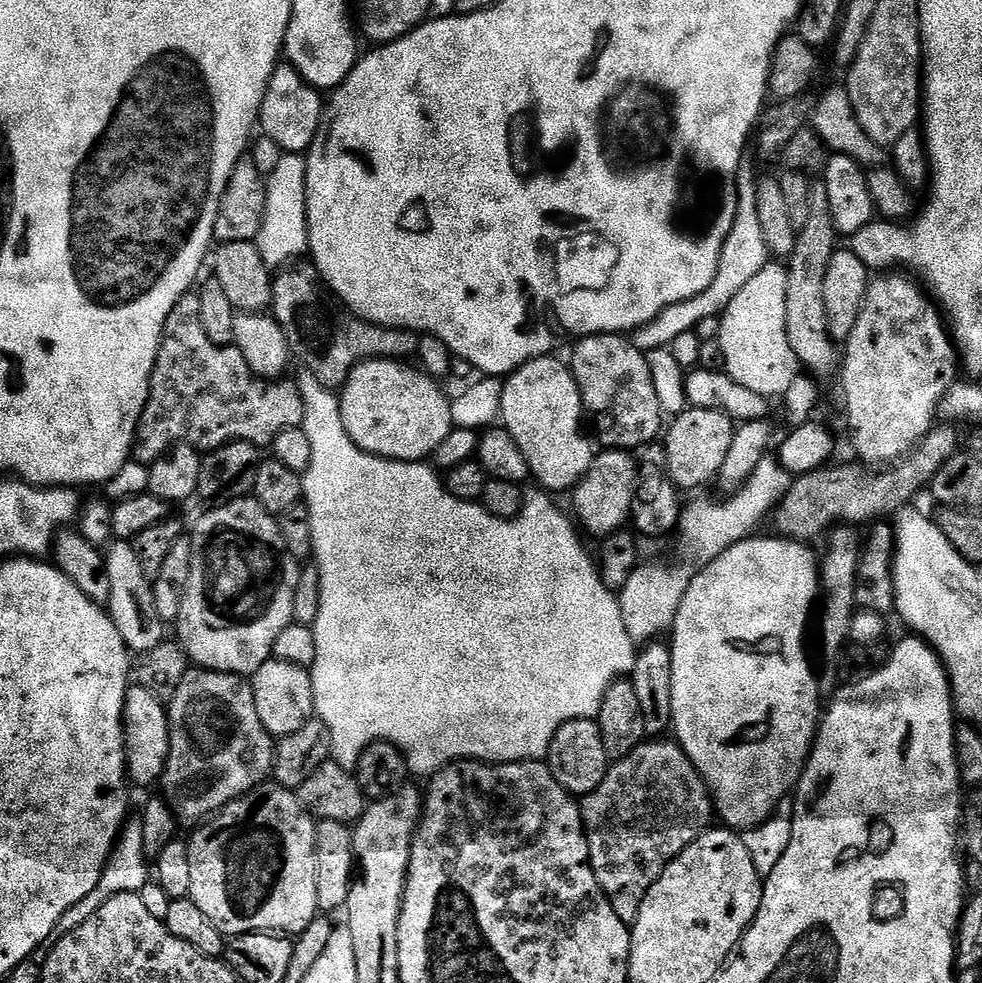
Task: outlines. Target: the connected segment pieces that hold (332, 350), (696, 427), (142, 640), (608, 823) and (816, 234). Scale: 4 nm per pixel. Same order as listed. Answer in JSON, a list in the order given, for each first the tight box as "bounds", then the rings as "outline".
[{"bounds":[270,262,420,390],"outline":[[[296,262],[275,273],[272,281],[270,312],[282,326],[282,330],[286,334],[288,349],[291,350],[293,357],[297,361],[300,359],[304,363],[303,367],[310,374],[314,374],[314,378],[318,378],[318,382],[322,382],[322,386],[326,386],[330,390],[343,389],[349,374],[366,360],[404,362],[409,359],[407,356],[415,357],[420,346],[420,336],[408,331],[407,328],[383,328],[380,324],[372,324],[369,320],[353,316],[347,307],[332,295],[324,281],[320,279],[315,264],[311,262]]]},{"bounds":[662,406,735,490],"outline":[[[688,406],[680,415],[677,415],[667,425],[662,436],[666,466],[676,487],[687,490],[687,488],[700,488],[711,480],[713,483],[720,475],[722,462],[726,462],[726,454],[730,451],[730,442],[735,433],[733,419],[718,409]]]},{"bounds":[103,539,166,654],"outline":[[[113,539],[103,555],[111,585],[106,611],[112,617],[118,634],[122,634],[122,642],[132,654],[154,650],[154,646],[158,646],[166,638],[164,632],[166,624],[160,619],[158,610],[154,606],[153,581],[143,569],[142,562],[135,553],[134,544],[126,540]]]},{"bounds":[580,738,714,926],"outline":[[[656,738],[639,744],[629,756],[615,761],[609,767],[606,778],[602,778],[602,786],[583,797],[580,804],[584,834],[588,838],[588,863],[594,870],[594,878],[606,894],[614,914],[618,914],[618,918],[622,918],[622,922],[629,926],[638,918],[638,910],[650,886],[654,886],[669,862],[679,852],[686,850],[686,846],[693,844],[714,820],[714,801],[708,785],[684,749],[675,742],[667,744],[666,741],[664,738]]]},{"bounds":[786,179,838,378],"outline":[[[813,179],[810,218],[806,218],[806,226],[798,229],[796,245],[786,260],[786,335],[799,363],[816,378],[832,376],[835,372],[837,375],[838,372],[838,344],[832,339],[826,322],[826,270],[830,267],[830,258],[838,250],[836,240],[838,233],[834,218],[830,218],[830,198],[826,195],[826,186],[823,179]]]}]

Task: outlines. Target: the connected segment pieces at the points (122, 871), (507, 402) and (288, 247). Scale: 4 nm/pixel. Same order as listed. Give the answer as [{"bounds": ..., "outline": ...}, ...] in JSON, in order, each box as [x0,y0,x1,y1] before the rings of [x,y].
[{"bounds":[34,822,150,965],"outline":[[[140,822],[132,823],[125,823],[120,838],[116,842],[116,847],[113,848],[111,856],[108,857],[108,864],[104,868],[98,886],[94,886],[94,890],[90,890],[90,894],[86,894],[86,898],[82,898],[82,902],[74,902],[74,906],[70,906],[70,910],[66,910],[66,914],[62,914],[62,918],[58,918],[52,931],[52,938],[36,947],[34,959],[37,964],[44,965],[46,958],[54,950],[54,946],[58,942],[62,942],[62,938],[66,938],[66,934],[70,934],[70,930],[82,926],[82,922],[86,922],[86,918],[90,918],[90,914],[94,914],[94,910],[98,910],[98,906],[102,906],[107,900],[118,894],[143,893],[148,880],[150,884],[150,864],[144,854],[142,824]]]},{"bounds":[499,355,594,493],"outline":[[[551,355],[539,356],[536,360],[526,362],[522,367],[517,368],[503,381],[500,389],[500,414],[499,419],[503,427],[518,442],[518,450],[528,463],[528,470],[531,479],[537,480],[541,489],[549,493],[567,493],[576,487],[580,479],[588,473],[592,465],[594,447],[590,441],[584,437],[584,432],[580,429],[580,419],[586,416],[586,409],[580,391],[576,385],[576,379],[572,376],[571,367],[560,360],[552,360]]]},{"bounds":[254,154,309,270],"outline":[[[300,154],[281,155],[274,172],[266,177],[268,197],[264,225],[254,241],[269,269],[280,270],[309,251],[308,246],[308,162]]]}]

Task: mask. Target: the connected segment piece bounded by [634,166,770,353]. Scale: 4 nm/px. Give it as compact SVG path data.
M748 166L741 167L738 173L740 201L736 207L736 221L724 243L718 274L714 278L712 285L705 292L698 294L694 298L690 298L686 302L678 302L674 306L662 310L662 314L655 316L643 328L635 329L634 343L640 352L647 353L659 348L668 348L674 342L674 338L678 338L678 334L686 334L699 329L699 324L703 320L710 319L711 316L714 316L714 318L719 317L734 296L770 263L770 253L766 246L766 238L762 238L762 222L758 222L758 206L756 205L757 179L757 173L752 173Z

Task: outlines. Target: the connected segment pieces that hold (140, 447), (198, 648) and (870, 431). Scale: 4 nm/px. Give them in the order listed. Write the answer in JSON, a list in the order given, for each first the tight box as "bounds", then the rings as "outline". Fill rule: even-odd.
[{"bounds":[131,291,304,466],"outline":[[[195,291],[188,292],[174,306],[174,310],[170,310],[170,314],[166,318],[166,326],[164,327],[164,337],[160,343],[156,365],[152,371],[152,389],[148,395],[148,401],[144,407],[143,414],[140,415],[140,425],[136,428],[136,443],[132,446],[131,459],[137,464],[146,464],[151,466],[160,456],[163,456],[169,448],[176,444],[189,444],[190,447],[199,450],[201,453],[207,454],[213,452],[214,449],[229,444],[232,440],[245,440],[251,444],[255,444],[257,448],[264,450],[272,445],[278,438],[278,434],[282,434],[291,428],[299,428],[304,423],[304,399],[300,393],[299,383],[288,381],[288,378],[278,380],[263,380],[261,376],[256,376],[250,370],[250,366],[246,362],[246,358],[235,347],[215,344],[206,338],[206,330],[202,330],[202,322],[200,321],[200,301]]]},{"bounds":[178,498,301,678],"outline":[[[255,498],[235,500],[229,504],[213,507],[197,522],[196,529],[191,529],[190,535],[194,546],[194,558],[190,570],[190,582],[186,586],[186,594],[182,598],[180,607],[178,643],[188,656],[189,661],[197,668],[209,668],[211,672],[229,672],[235,676],[250,678],[267,660],[273,659],[272,651],[274,642],[278,642],[278,634],[282,634],[282,630],[286,630],[286,626],[294,623],[295,616],[292,615],[296,612],[296,591],[300,588],[301,561],[296,560],[288,549],[287,540],[283,538],[283,532],[280,529],[279,519],[273,513],[267,512]]]},{"bounds":[842,275,958,466],"outline":[[[911,275],[877,276],[880,277],[877,280],[875,277],[869,283],[858,322],[854,322],[854,330],[843,345],[842,376],[844,372],[844,404],[848,407],[852,444],[860,455],[857,457],[869,465],[884,466],[907,456],[934,427],[942,398],[958,380],[958,349],[946,327],[941,309]]]}]

